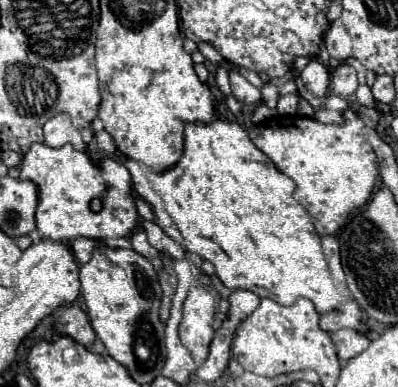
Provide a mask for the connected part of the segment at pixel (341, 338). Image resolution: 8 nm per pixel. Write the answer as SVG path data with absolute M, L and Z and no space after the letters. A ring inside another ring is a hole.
M350 328L332 332L330 340L332 340L340 360L350 360L352 356L356 356L362 350L366 350L366 346L368 346L368 338L358 334L356 330L350 330Z

